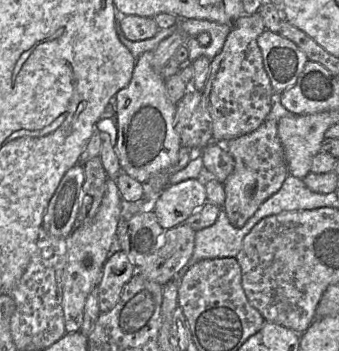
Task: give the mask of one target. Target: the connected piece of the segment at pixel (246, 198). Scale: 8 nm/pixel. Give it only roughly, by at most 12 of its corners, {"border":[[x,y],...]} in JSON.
{"border":[[278,122],[217,143],[235,161],[222,209],[241,228],[289,174]]}

